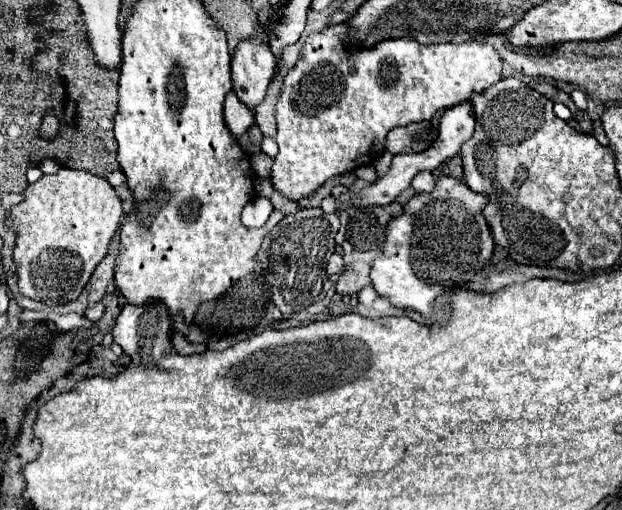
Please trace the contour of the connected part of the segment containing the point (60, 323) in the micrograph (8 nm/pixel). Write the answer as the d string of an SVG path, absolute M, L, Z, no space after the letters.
M63 314L63 316L55 316L55 324L61 332L71 332L71 330L79 330L79 328L91 328L93 322L89 322L85 316L81 314Z

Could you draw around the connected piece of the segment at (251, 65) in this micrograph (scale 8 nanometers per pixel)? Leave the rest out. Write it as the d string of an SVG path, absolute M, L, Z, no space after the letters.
M265 28L253 40L243 40L231 60L231 80L237 98L255 110L265 98L267 86L273 80L275 56L269 48L269 36Z

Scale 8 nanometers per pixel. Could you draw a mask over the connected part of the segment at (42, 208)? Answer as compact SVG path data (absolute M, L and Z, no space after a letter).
M61 168L53 176L41 176L35 184L29 184L25 190L25 200L11 208L9 212L9 226L15 230L15 252L13 262L17 266L19 276L19 290L23 296L53 304L65 304L75 300L85 284L89 282L95 266L103 260L111 238L115 236L123 218L121 200L115 196L113 186L99 176L93 176L87 170L73 170Z

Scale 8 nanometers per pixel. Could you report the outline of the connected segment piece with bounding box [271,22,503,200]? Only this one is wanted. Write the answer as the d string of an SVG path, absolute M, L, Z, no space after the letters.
M333 24L307 36L301 56L283 80L277 102L277 144L279 154L271 166L271 182L289 200L301 200L315 192L329 178L347 174L359 166L373 164L385 152L385 138L391 128L431 120L435 112L467 102L471 92L483 92L501 80L501 58L487 42L463 44L419 44L405 38L381 40L373 48L359 48L347 40L349 24Z

